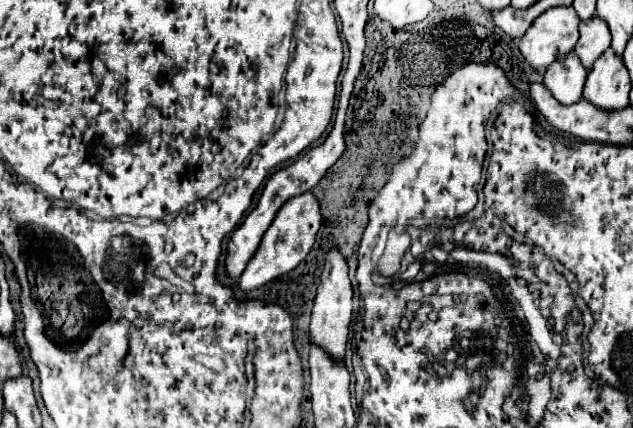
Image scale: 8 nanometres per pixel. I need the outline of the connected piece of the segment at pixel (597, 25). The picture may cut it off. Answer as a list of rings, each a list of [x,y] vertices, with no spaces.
[[[592,17],[580,23],[580,39],[574,51],[586,69],[592,69],[592,63],[610,47],[610,39],[612,35],[608,33],[608,25],[604,25],[600,17]]]

